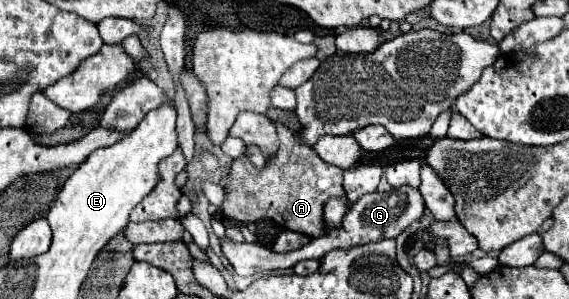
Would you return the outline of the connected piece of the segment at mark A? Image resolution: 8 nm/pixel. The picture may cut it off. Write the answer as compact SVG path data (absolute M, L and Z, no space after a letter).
M273 123L279 137L279 149L273 159L267 159L263 169L257 169L247 155L241 155L231 165L229 187L225 189L225 201L221 205L221 215L239 223L255 223L261 219L273 219L285 229L305 233L307 237L321 237L325 227L323 207L329 199L345 199L343 171L335 165L325 163L315 155L315 151L303 143L301 135L285 127L283 123Z

